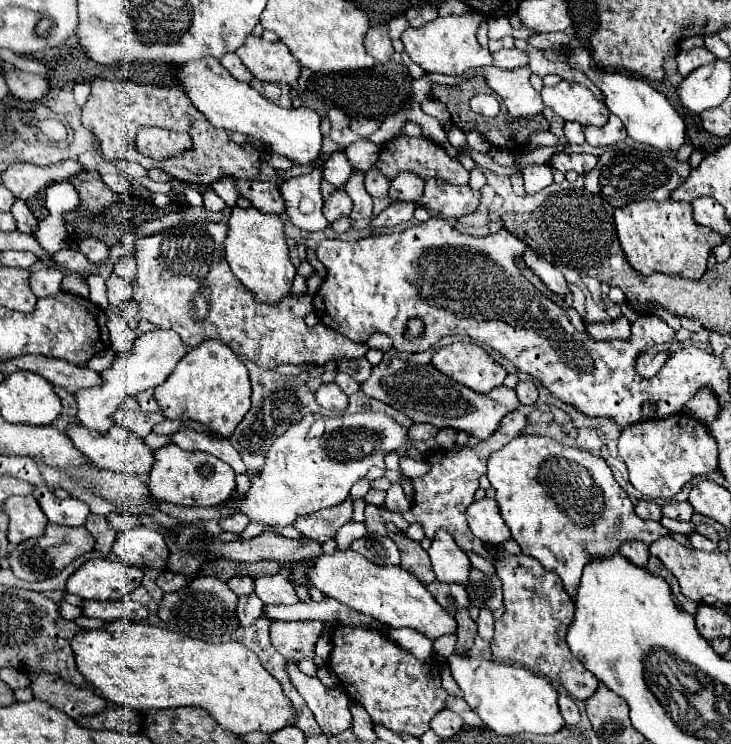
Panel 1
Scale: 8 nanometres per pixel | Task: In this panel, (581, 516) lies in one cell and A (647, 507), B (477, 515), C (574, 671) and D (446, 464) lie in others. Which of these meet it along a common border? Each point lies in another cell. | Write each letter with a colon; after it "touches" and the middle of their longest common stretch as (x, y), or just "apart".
A: touches (643, 518)
B: touches (502, 517)
C: touches (551, 571)
D: touches (497, 450)

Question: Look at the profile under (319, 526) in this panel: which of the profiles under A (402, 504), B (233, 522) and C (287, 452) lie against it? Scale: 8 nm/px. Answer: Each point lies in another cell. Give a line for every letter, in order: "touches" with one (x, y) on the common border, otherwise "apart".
A: apart
B: apart
C: touches (318, 509)

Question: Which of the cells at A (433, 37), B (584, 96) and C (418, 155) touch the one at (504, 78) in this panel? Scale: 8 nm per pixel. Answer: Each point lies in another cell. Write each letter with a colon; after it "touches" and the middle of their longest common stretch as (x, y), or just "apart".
A: touches (481, 66)
B: touches (542, 99)
C: apart

